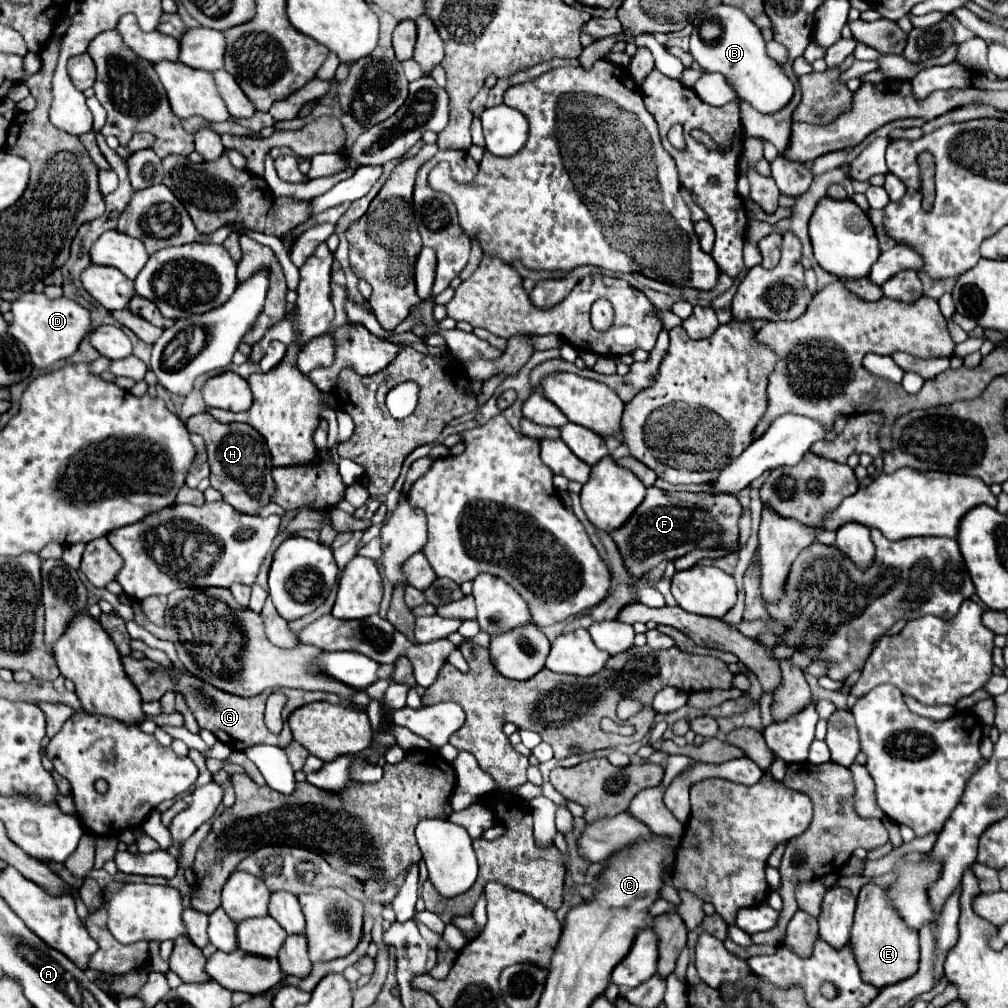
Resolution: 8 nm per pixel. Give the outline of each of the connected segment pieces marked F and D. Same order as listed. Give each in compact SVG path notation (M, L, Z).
M649 487L645 501L637 507L635 515L625 527L613 531L611 537L615 539L627 569L633 575L643 575L661 561L679 559L693 549L735 547L739 539L739 517L741 503L737 497L719 495L719 499L707 499L703 493L665 493L657 487Z
M31 291L31 293L21 293L11 305L13 305L11 307L13 323L9 323L7 331L27 347L31 363L39 369L45 369L57 361L71 357L77 351L81 339L91 331L89 311L67 297L49 299L45 293Z

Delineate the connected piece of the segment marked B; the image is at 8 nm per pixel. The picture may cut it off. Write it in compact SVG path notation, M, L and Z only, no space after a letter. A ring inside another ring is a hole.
M719 5L719 7L713 7L711 11L707 11L705 15L697 17L695 29L691 33L689 53L693 55L693 59L701 65L701 69L705 73L725 75L727 83L733 87L737 97L741 101L749 103L753 109L757 109L763 115L773 115L773 113L781 111L793 97L795 87L793 87L791 79L783 73L783 67L767 55L765 39L763 39L759 27L747 15L743 15L743 11L737 11L737 7ZM705 19L715 19L723 27L721 37L715 43L705 43L699 37L699 25Z

